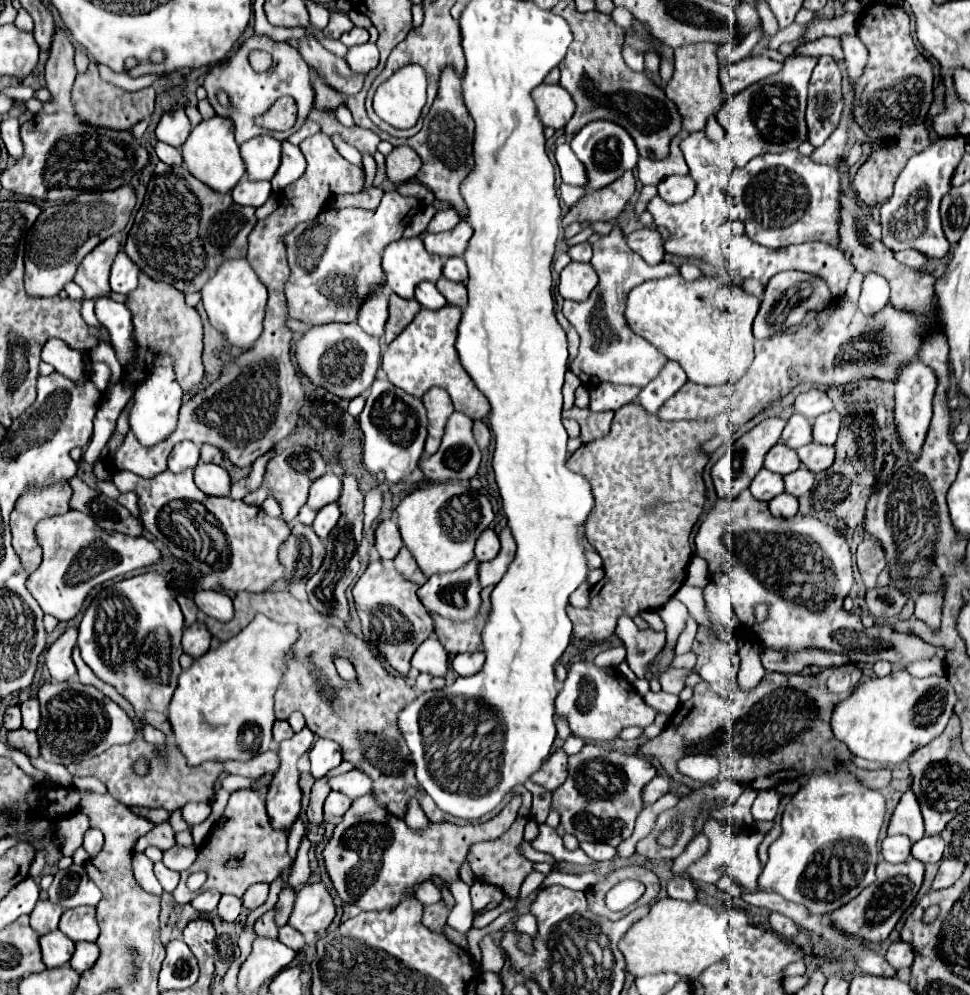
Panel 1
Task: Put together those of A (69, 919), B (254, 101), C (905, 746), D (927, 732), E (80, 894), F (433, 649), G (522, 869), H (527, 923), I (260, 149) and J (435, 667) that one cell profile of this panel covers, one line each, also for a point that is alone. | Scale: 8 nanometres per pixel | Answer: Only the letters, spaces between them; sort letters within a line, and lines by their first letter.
A
B
C D
E
F J
G
H
I

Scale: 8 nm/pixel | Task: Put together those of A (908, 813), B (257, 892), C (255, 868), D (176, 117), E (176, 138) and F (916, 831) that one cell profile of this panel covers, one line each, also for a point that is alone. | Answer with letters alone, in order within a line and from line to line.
A F
B
C
D E

